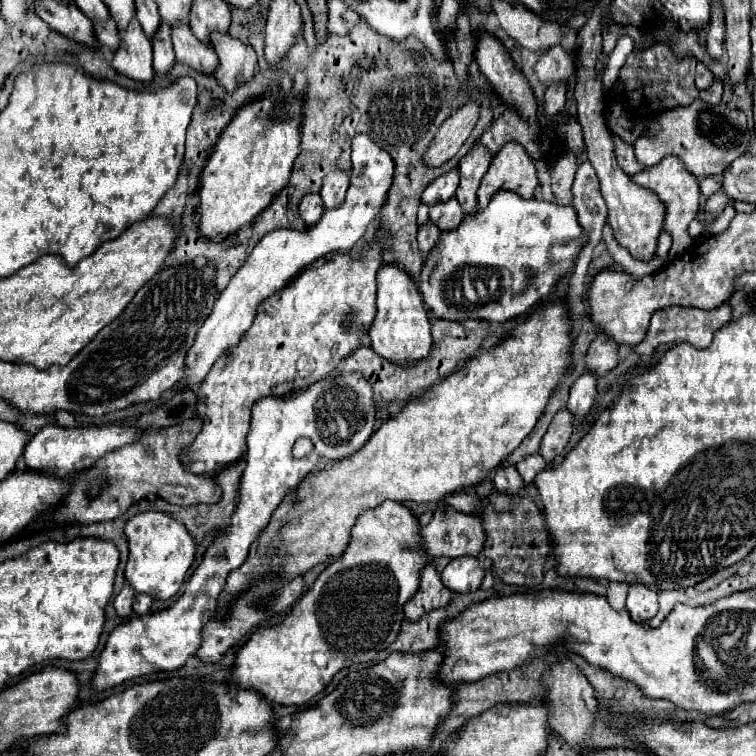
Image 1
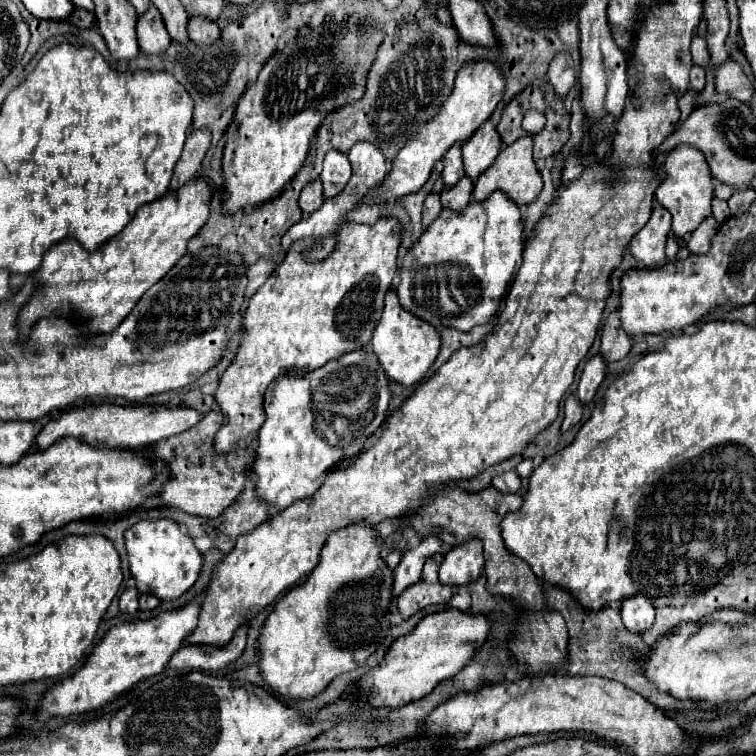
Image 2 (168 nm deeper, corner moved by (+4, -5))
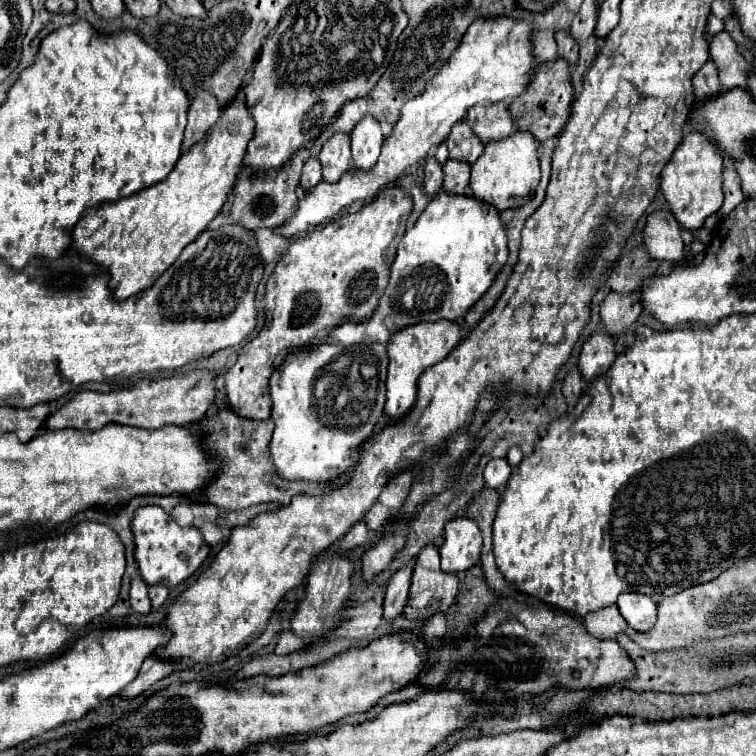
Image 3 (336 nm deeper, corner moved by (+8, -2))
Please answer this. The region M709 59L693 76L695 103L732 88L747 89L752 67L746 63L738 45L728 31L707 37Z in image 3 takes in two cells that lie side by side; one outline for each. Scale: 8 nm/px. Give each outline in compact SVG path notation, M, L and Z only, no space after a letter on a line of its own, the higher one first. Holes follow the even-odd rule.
M722 30L713 36L709 35L707 43L709 60L712 60L718 69L721 86L725 91L736 87L747 89L747 79L752 72L752 67L746 63L728 31Z
M708 59L699 72L693 76L693 91L695 103L716 96L720 91L725 91L724 87L721 86L718 69L712 60Z

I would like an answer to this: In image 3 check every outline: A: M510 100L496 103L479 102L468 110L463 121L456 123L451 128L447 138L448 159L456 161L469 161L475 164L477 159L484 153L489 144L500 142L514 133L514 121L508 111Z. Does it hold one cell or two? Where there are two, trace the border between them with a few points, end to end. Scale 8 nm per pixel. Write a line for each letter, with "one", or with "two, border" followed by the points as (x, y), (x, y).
A: two, border (463, 120), (474, 134), (484, 147)

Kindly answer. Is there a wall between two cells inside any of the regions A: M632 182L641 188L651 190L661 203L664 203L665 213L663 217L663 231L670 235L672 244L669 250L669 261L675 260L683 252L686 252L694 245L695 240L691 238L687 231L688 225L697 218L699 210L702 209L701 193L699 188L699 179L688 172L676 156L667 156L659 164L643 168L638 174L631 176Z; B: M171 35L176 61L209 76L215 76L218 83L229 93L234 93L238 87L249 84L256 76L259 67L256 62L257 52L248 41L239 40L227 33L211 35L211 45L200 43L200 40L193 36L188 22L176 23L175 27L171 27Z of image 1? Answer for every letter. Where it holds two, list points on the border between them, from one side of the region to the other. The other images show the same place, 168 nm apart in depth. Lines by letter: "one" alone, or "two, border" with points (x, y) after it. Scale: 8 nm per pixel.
A: one
B: two, border (212, 45), (217, 56), (215, 75)

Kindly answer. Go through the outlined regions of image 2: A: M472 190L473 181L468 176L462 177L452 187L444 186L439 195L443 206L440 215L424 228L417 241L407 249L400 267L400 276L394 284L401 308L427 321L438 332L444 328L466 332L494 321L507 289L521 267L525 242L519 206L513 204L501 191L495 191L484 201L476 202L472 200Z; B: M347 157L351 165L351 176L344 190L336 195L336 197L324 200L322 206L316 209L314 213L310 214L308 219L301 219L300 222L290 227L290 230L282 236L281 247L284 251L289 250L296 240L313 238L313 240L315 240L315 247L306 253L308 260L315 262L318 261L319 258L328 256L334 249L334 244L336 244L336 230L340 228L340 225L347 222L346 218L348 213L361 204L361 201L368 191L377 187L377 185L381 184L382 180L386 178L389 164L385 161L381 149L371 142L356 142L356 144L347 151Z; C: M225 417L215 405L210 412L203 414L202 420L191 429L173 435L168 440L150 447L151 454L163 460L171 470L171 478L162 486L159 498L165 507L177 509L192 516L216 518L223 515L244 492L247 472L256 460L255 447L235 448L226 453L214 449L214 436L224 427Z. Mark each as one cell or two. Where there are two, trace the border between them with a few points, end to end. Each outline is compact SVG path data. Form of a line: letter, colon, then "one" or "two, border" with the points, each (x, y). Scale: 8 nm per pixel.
A: two, border (471, 199), (464, 208), (459, 210), (453, 210), (448, 207), (443, 208)
B: one
C: one

